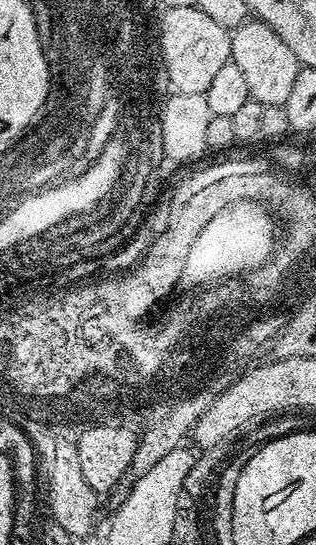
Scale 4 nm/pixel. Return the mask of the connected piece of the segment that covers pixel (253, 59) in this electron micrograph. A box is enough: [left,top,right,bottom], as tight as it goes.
[230,19,300,106]

